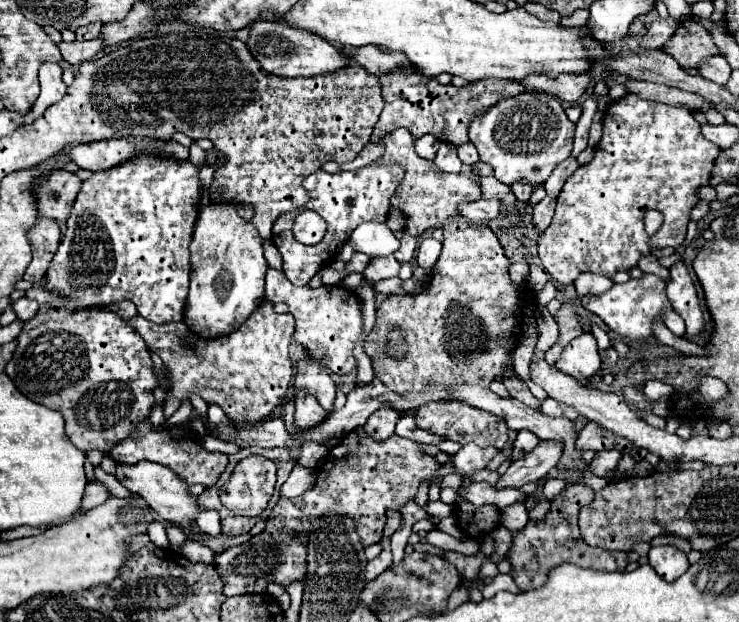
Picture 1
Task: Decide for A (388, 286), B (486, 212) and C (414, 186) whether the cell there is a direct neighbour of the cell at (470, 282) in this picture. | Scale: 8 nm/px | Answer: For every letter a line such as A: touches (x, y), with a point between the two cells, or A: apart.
A: touches (396, 294)
B: touches (471, 220)
C: touches (449, 219)

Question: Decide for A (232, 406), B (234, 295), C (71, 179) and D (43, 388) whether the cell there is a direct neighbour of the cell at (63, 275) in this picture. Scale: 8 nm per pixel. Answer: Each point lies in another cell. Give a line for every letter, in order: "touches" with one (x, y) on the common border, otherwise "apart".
A: touches (141, 314)
B: touches (189, 263)
C: touches (74, 201)
D: touches (93, 307)

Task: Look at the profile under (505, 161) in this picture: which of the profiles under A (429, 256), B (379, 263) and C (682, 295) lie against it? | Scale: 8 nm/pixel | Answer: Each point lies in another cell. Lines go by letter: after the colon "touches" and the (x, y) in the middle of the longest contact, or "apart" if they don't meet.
A: apart
B: apart
C: apart

